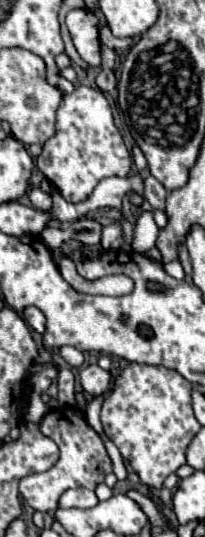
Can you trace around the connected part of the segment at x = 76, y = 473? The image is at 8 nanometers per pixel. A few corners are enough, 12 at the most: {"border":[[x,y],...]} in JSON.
{"border":[[76,407],[52,409],[40,431],[60,459],[20,481],[32,509],[52,513],[74,487],[112,473],[102,439]]}

